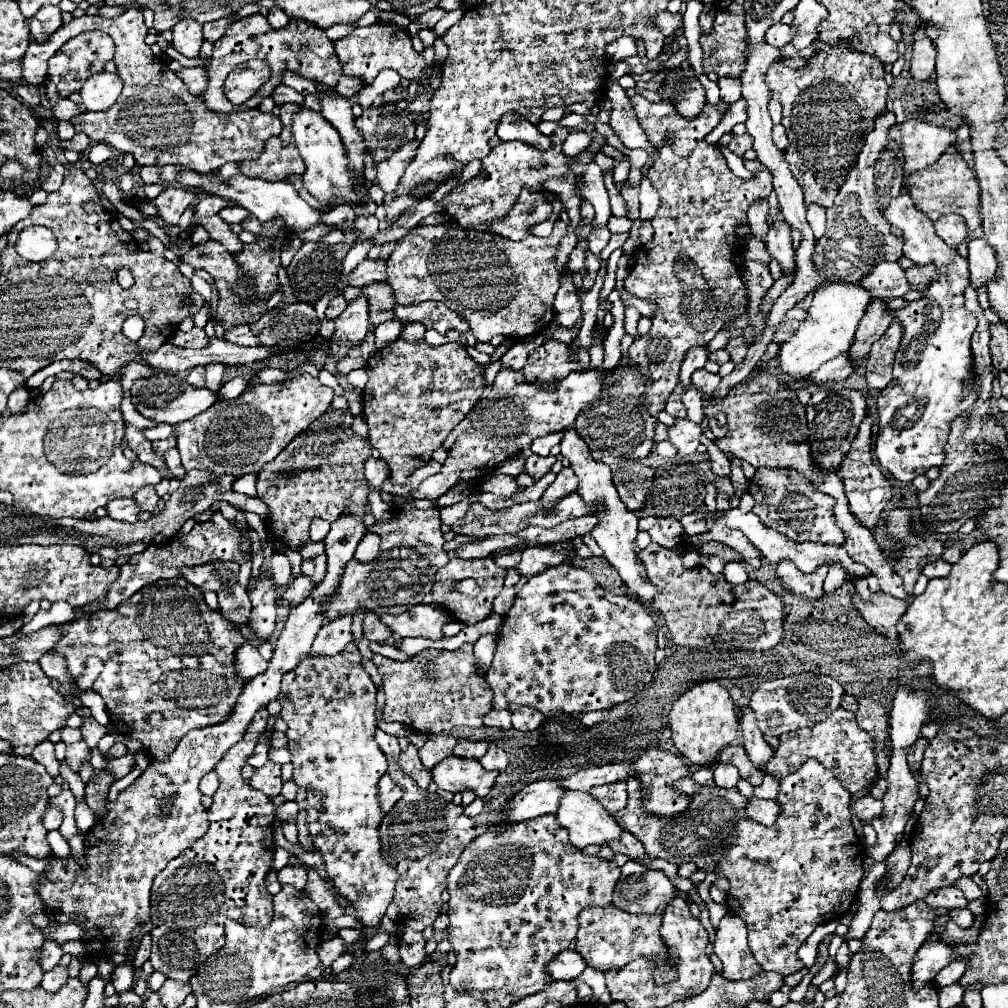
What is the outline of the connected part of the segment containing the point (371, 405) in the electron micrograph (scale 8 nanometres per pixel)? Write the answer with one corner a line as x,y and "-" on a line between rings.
395,340
393,344
377,350
367,360
369,382
363,390
363,414
369,422
369,442
379,450
381,460
387,462
391,470
391,480
405,484
409,474
431,460
433,450
437,450
449,432
469,414
473,404
481,398
485,388
485,370
473,362
465,344
441,344
429,346
423,342
423,348
413,348
405,340

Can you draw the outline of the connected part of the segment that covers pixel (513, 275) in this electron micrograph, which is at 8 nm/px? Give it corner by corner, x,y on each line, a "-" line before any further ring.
555,220
553,232
547,238
527,236
521,242
507,240
503,236
481,232
475,228
445,228
445,226
417,226
403,236
395,252
387,260
387,282
395,292
395,298
403,306
421,304
427,300
439,300
463,314
471,326
471,332
479,342
491,342
493,336
519,340
537,332
543,332
553,320
553,298
559,290
559,272
555,268
555,252
559,240
567,234
567,224

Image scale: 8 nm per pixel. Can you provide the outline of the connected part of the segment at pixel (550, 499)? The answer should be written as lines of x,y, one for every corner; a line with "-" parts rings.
563,468
557,474
557,480
551,486
547,486
547,490
543,492
543,496
539,500
541,502
541,508
551,510
553,504
557,504
563,496
573,494
575,490
577,490
577,476
575,476
575,472
571,468

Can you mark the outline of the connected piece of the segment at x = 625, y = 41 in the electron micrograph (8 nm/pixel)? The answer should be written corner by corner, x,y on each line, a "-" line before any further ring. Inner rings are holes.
621,36
619,40
615,40
607,46
607,58
611,62
619,62
619,60
625,60
625,58
635,56
635,54
637,54
637,38

